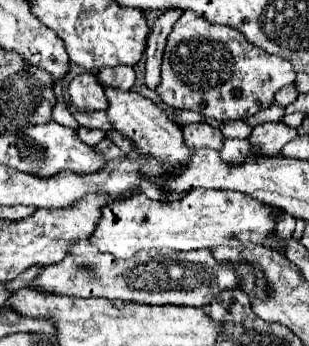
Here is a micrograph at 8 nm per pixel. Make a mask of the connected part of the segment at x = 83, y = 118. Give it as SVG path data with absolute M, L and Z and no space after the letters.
M76 112L74 118L78 120L80 126L86 126L86 128L98 128L102 132L114 132L114 126L110 124L108 120L108 114L106 112Z

